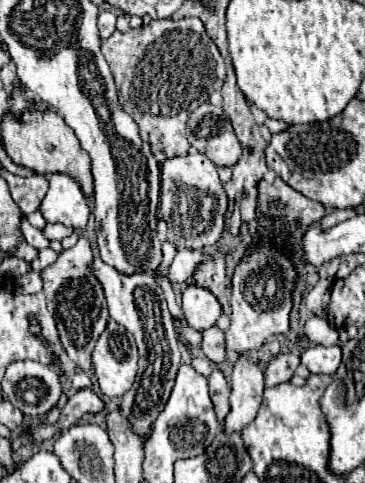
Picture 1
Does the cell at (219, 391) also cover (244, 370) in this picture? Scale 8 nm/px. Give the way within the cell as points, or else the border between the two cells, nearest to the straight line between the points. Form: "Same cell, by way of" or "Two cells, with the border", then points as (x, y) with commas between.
Two cells, with the border (221, 424), (225, 421), (225, 418), (227, 417), (227, 414), (230, 410), (230, 383)

